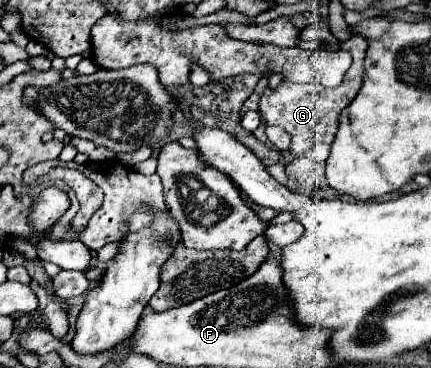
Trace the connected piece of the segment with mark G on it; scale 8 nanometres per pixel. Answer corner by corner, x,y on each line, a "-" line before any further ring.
353,34
349,40
339,42
341,50
347,50
353,56
353,64
347,70
347,76
343,78
343,84
337,88
325,88
325,92
309,90
309,84
293,84
285,82
279,84
275,90
265,90
259,102
259,112
267,126
281,126
291,136
291,152
295,156
301,156
305,150
309,150
313,144
323,142
331,144
335,140
335,132
339,130
339,114
343,108
351,104
351,100
357,96
361,82
363,82
363,58
367,52
367,38

